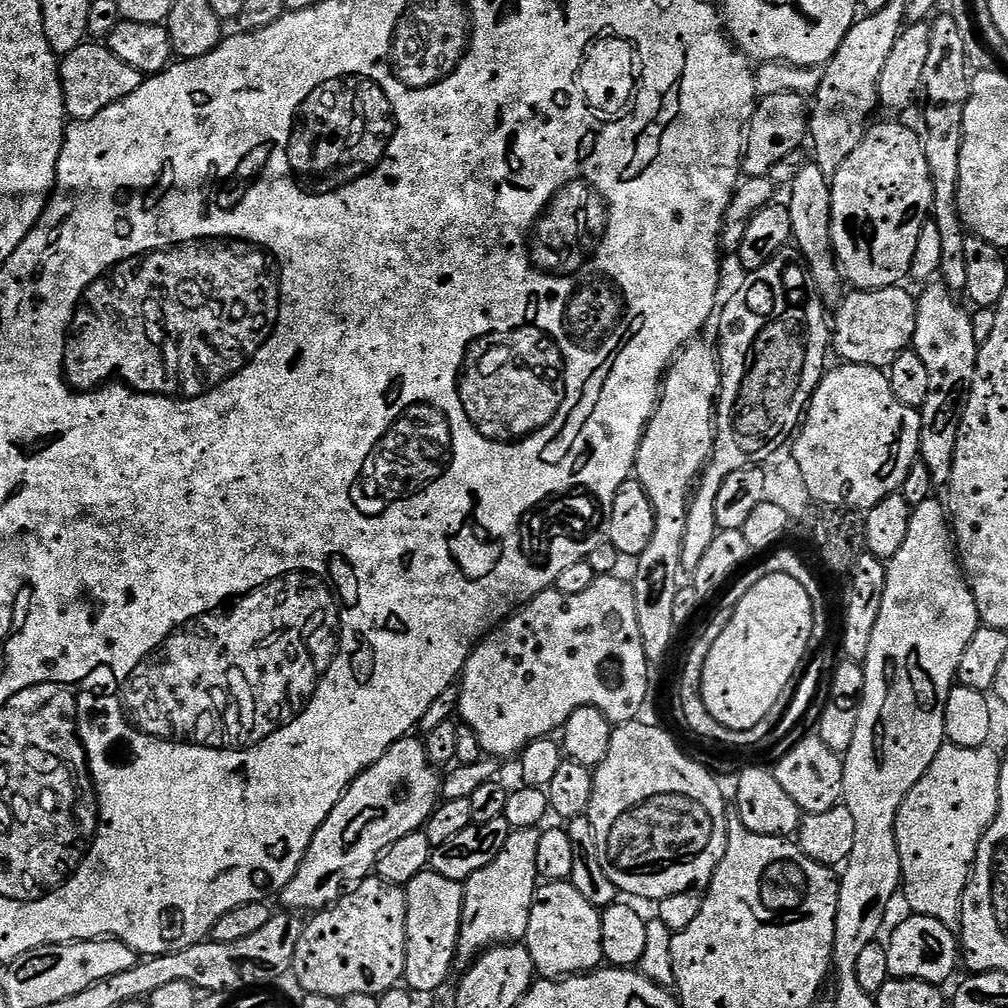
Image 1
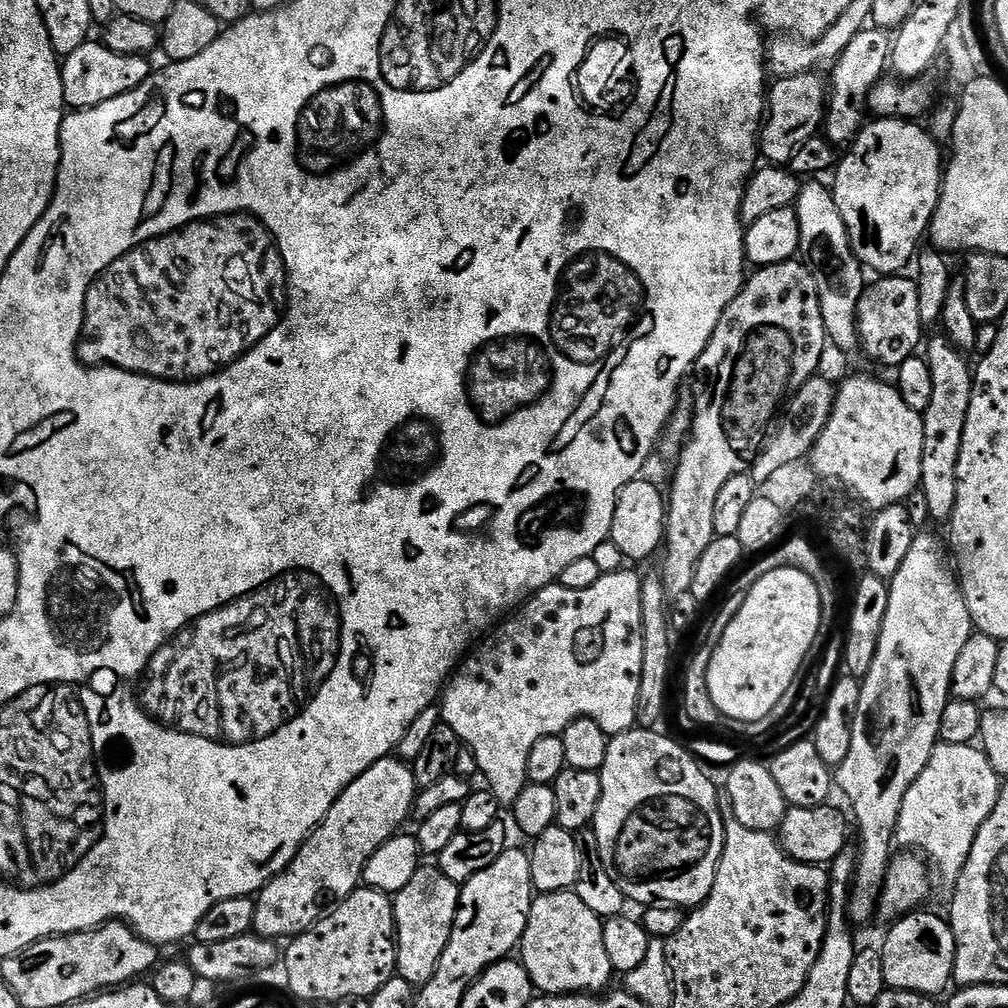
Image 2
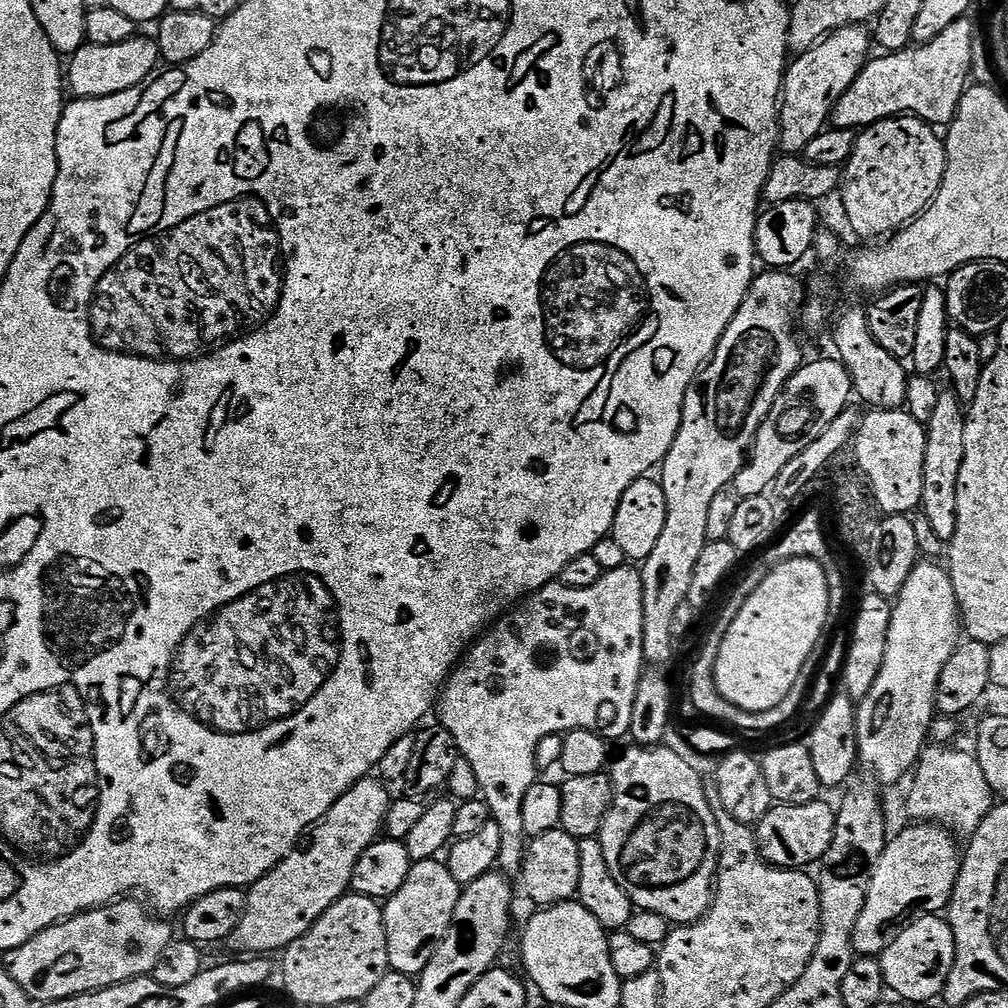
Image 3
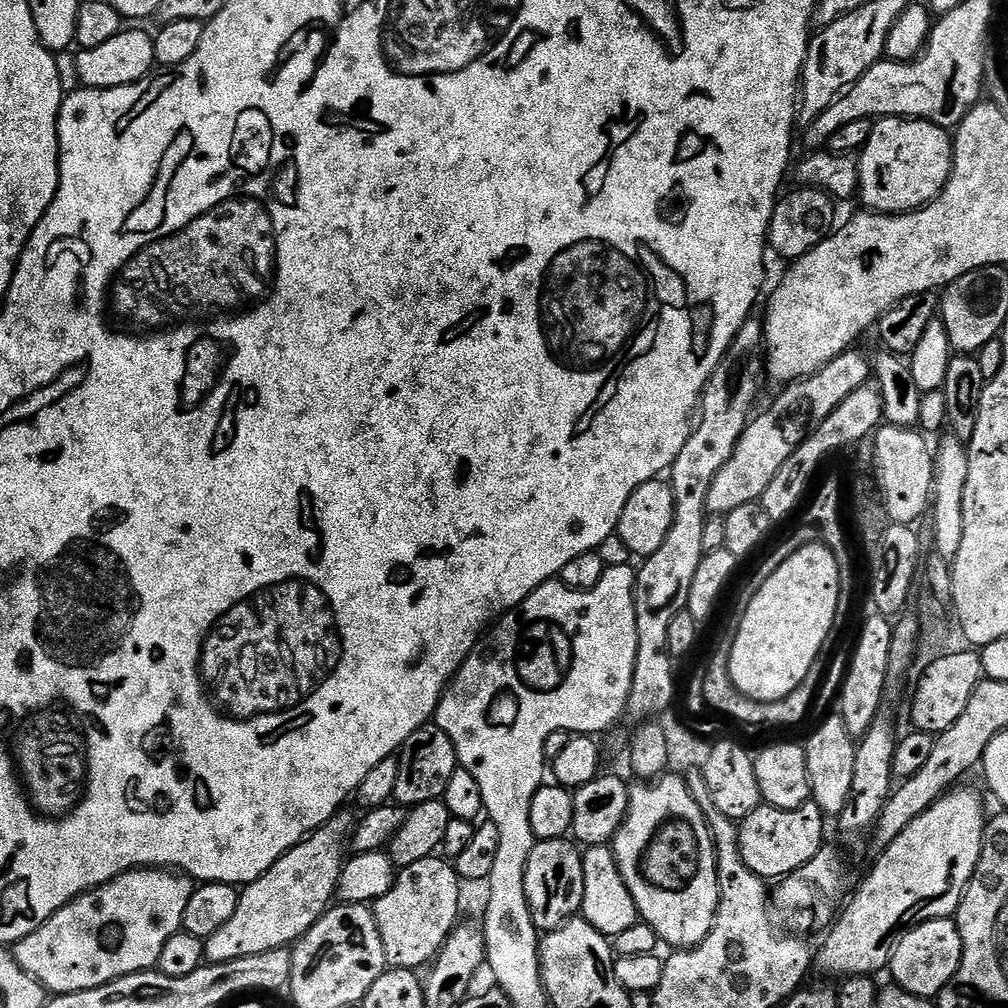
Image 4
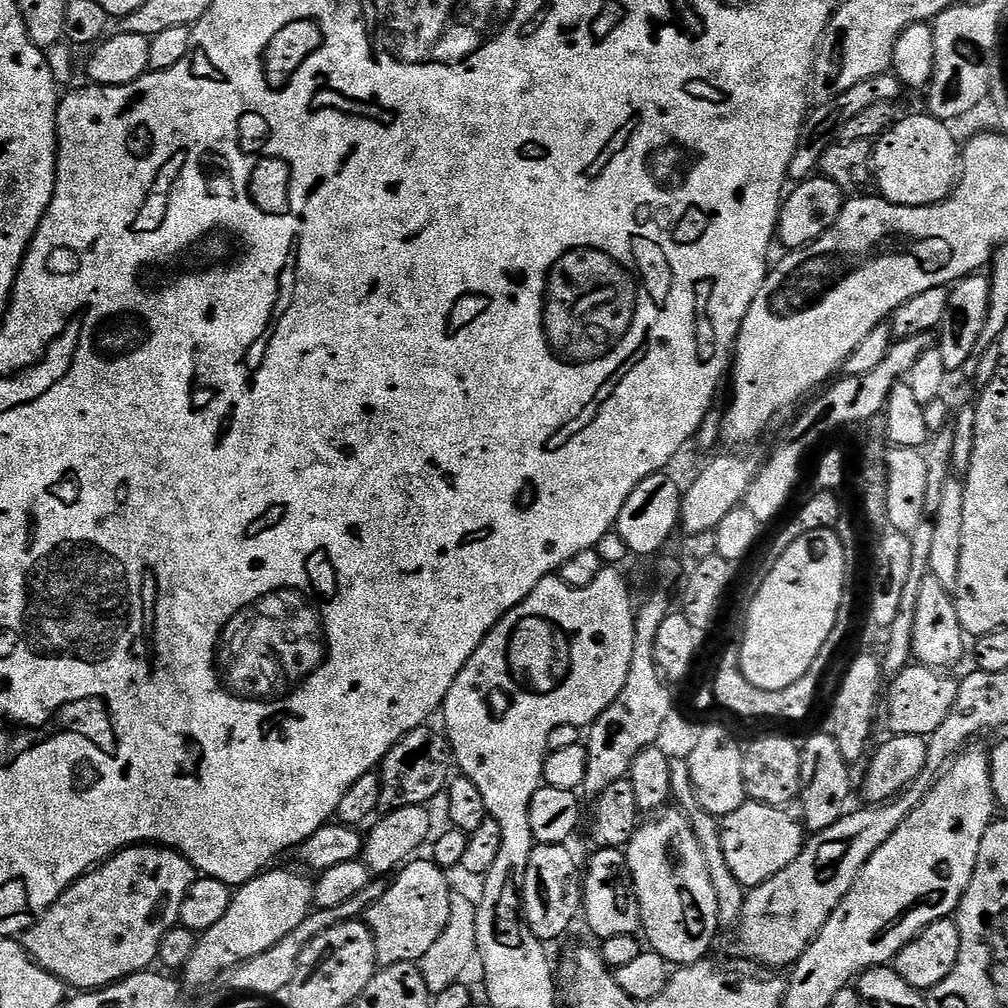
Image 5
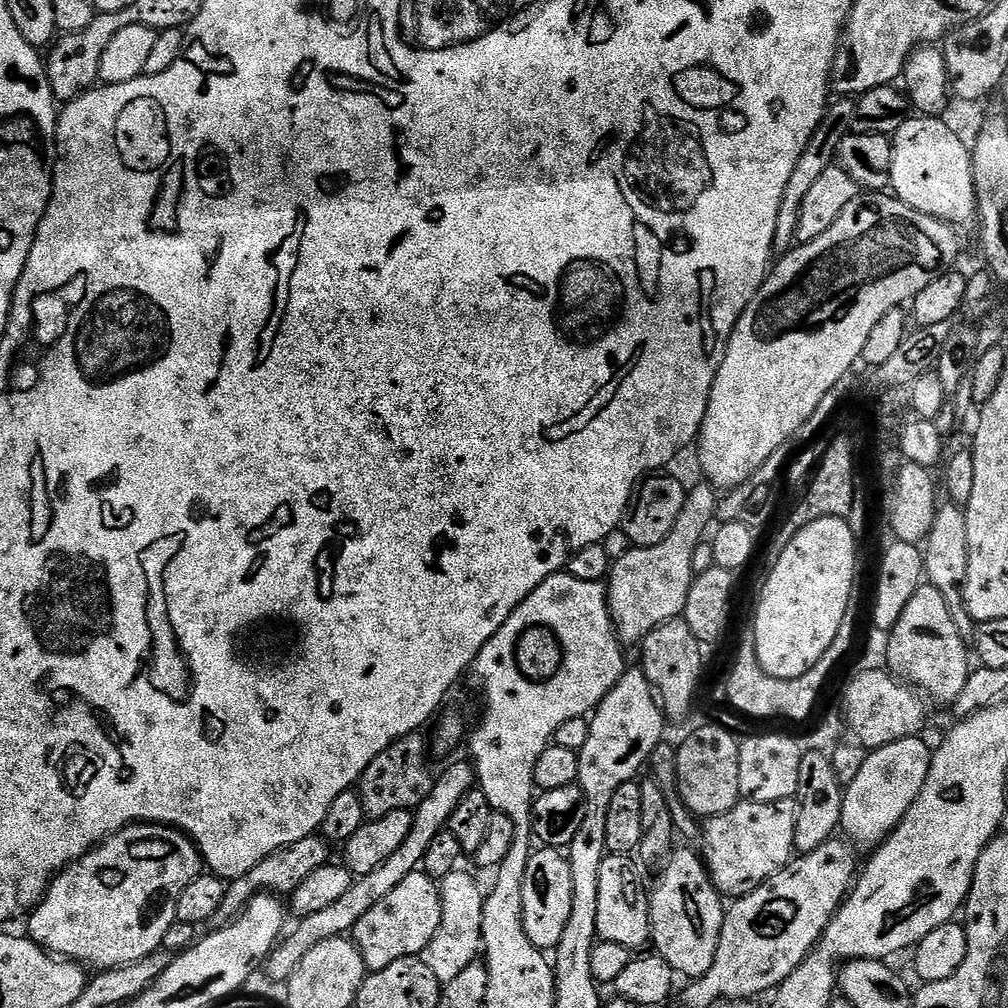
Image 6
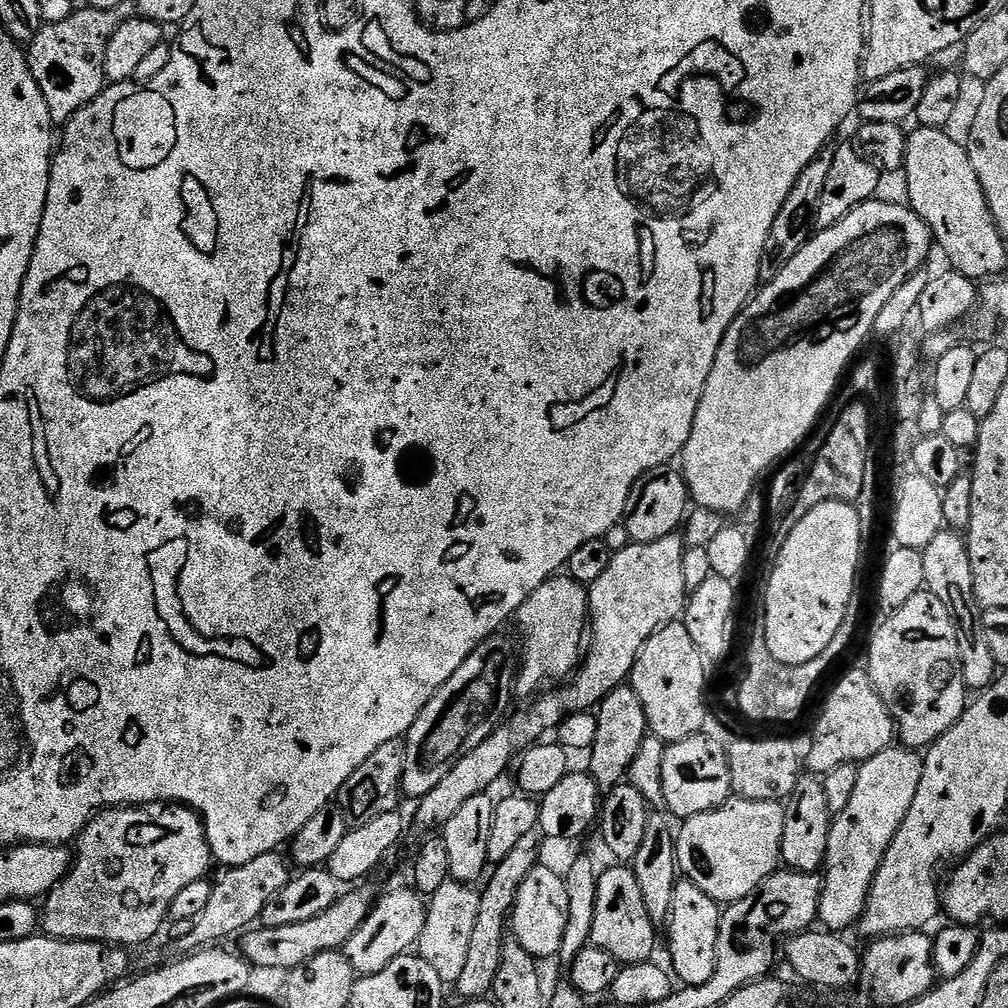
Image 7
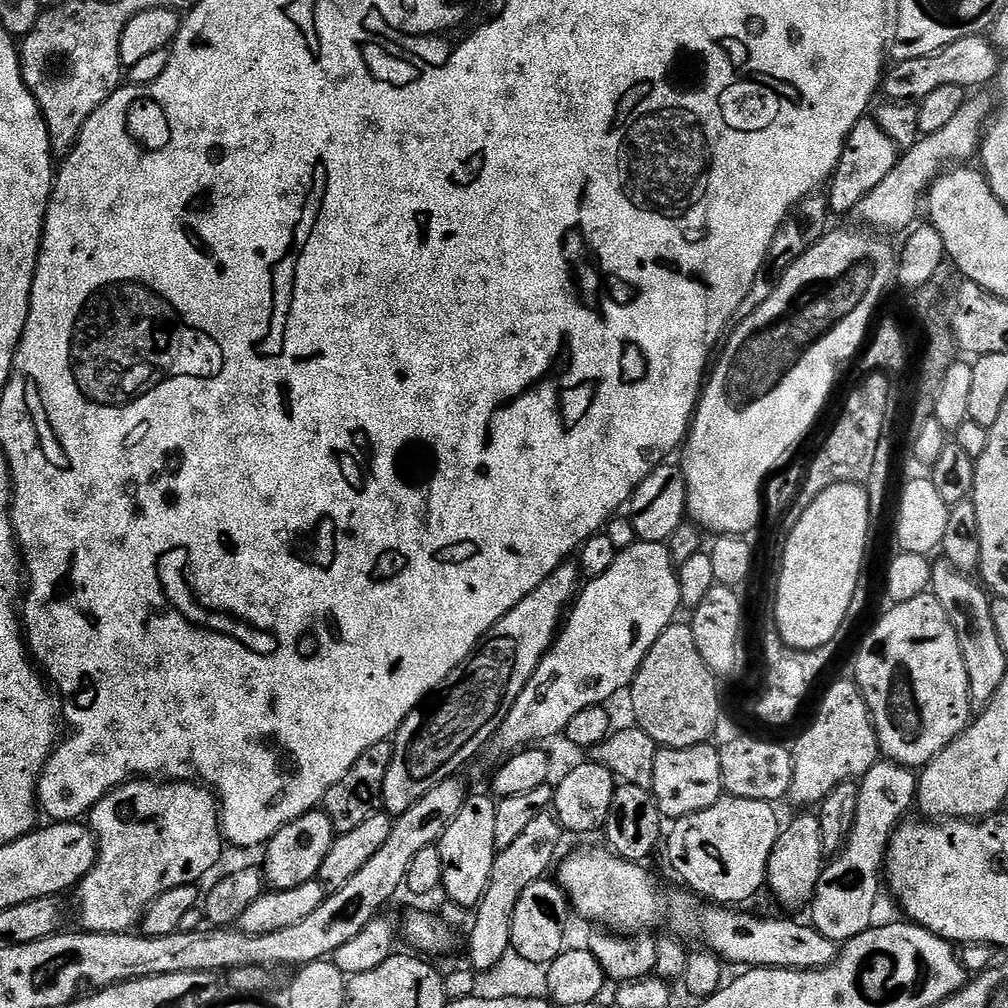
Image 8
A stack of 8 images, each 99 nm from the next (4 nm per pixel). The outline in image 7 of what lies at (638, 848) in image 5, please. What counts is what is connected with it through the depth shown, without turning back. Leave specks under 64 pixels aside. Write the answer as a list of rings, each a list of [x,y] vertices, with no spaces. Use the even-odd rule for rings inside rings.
[[[685,879],[677,883],[666,931],[668,931],[668,952],[672,955],[670,968],[681,985],[702,986],[702,982],[710,982],[718,958],[721,915],[721,905],[702,890],[698,890],[698,886]]]

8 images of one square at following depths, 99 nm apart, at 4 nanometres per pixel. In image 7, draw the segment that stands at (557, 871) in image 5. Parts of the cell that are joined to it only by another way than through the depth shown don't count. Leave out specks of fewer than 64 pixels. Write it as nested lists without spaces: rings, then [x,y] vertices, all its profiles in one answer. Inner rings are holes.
[[[541,866],[534,867],[522,882],[512,908],[510,932],[516,935],[513,936],[515,943],[540,962],[548,956],[559,957],[562,934],[566,934],[566,918],[570,918],[570,894],[566,894],[564,878]]]

